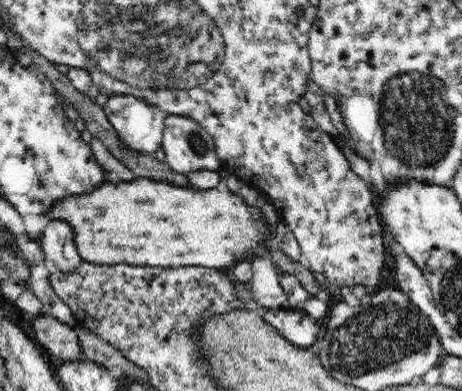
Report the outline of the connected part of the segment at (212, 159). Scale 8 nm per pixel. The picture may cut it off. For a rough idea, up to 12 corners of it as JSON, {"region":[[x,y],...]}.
{"region":[[166,115],[161,146],[177,174],[221,168],[192,118]]}

